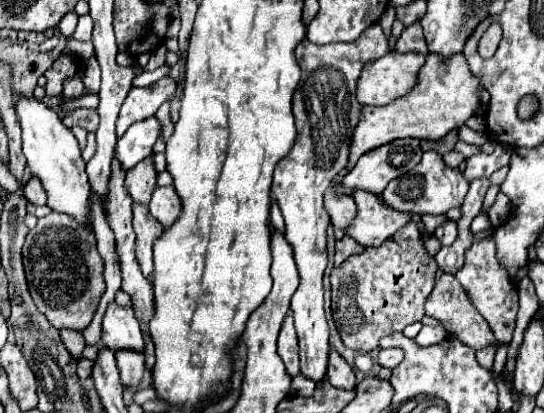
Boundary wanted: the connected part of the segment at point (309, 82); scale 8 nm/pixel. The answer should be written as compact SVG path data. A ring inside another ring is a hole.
M380 25L364 29L364 33L352 43L314 45L304 39L296 47L296 59L302 69L302 79L292 97L292 113L296 119L298 141L292 151L280 161L274 171L272 197L276 199L282 217L286 221L286 241L292 245L294 261L300 273L300 285L292 297L292 317L300 341L300 367L302 375L314 383L326 377L328 365L328 323L324 315L324 289L322 275L326 269L326 227L330 217L324 209L322 195L328 189L332 177L346 165L352 129L358 123L362 105L356 101L356 81L364 63L382 57L390 51L388 39ZM320 69L320 77L310 77Z

